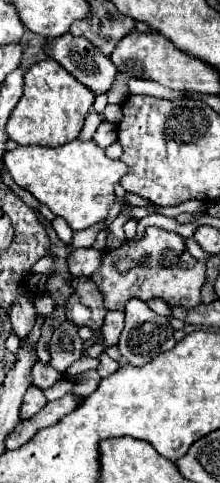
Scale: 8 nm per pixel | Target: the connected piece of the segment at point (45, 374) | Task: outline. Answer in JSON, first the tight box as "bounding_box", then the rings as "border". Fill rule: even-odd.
{"bounding_box":[33,361,63,389],"border":[[[37,361],[33,365],[33,385],[37,385],[39,389],[49,389],[51,385],[55,385],[63,375],[57,373],[57,369],[53,369],[51,365],[43,365],[41,361]]]}

